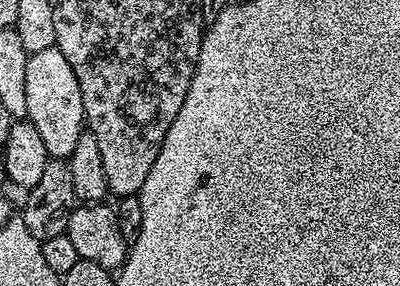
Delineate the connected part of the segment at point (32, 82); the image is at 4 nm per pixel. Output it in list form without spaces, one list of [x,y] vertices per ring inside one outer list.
[[[59,48],[37,50],[28,55],[25,66],[25,106],[27,107],[26,119],[30,120],[33,126],[37,126],[37,134],[41,134],[45,142],[48,157],[66,160],[68,156],[71,156],[73,148],[77,146],[77,138],[81,138],[85,130],[85,113],[81,86],[77,86],[77,74],[73,74],[73,66],[69,66],[65,54],[61,54]]]

